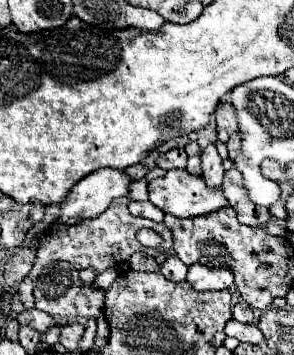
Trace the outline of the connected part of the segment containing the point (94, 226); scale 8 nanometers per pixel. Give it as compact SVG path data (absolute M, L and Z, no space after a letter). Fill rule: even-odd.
M118 198L110 204L110 208L106 212L102 212L102 216L94 218L94 220L86 220L86 224L78 224L78 228L62 228L62 232L50 232L50 236L42 236L42 248L38 248L36 252L36 262L30 270L30 276L26 280L22 280L20 288L18 288L18 298L24 304L26 310L35 307L35 299L33 296L34 282L40 274L40 270L44 268L44 264L56 262L56 260L66 260L70 264L74 264L78 270L92 266L96 272L104 272L110 266L116 266L124 260L128 260L134 252L146 252L150 256L162 254L162 252L170 252L172 248L172 240L170 240L170 230L166 228L164 222L154 224L152 220L142 220L136 216L130 216L128 212L128 198ZM140 228L152 228L162 236L162 244L156 248L146 250L138 240L136 240L136 232ZM30 298L30 300L28 300Z

